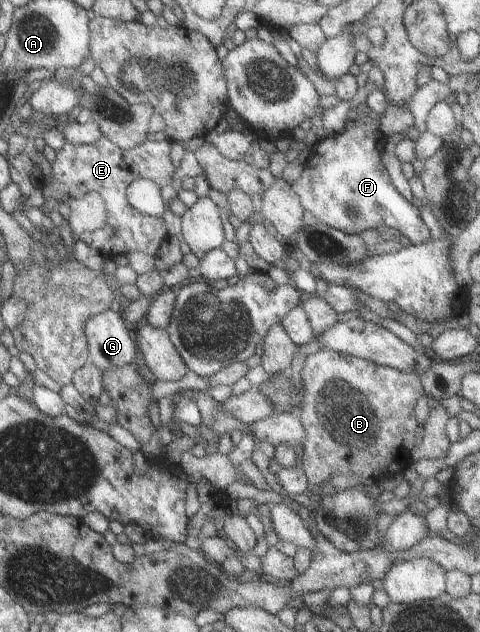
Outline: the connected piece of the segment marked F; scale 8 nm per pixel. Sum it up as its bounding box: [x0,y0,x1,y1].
[291,111,431,245]

